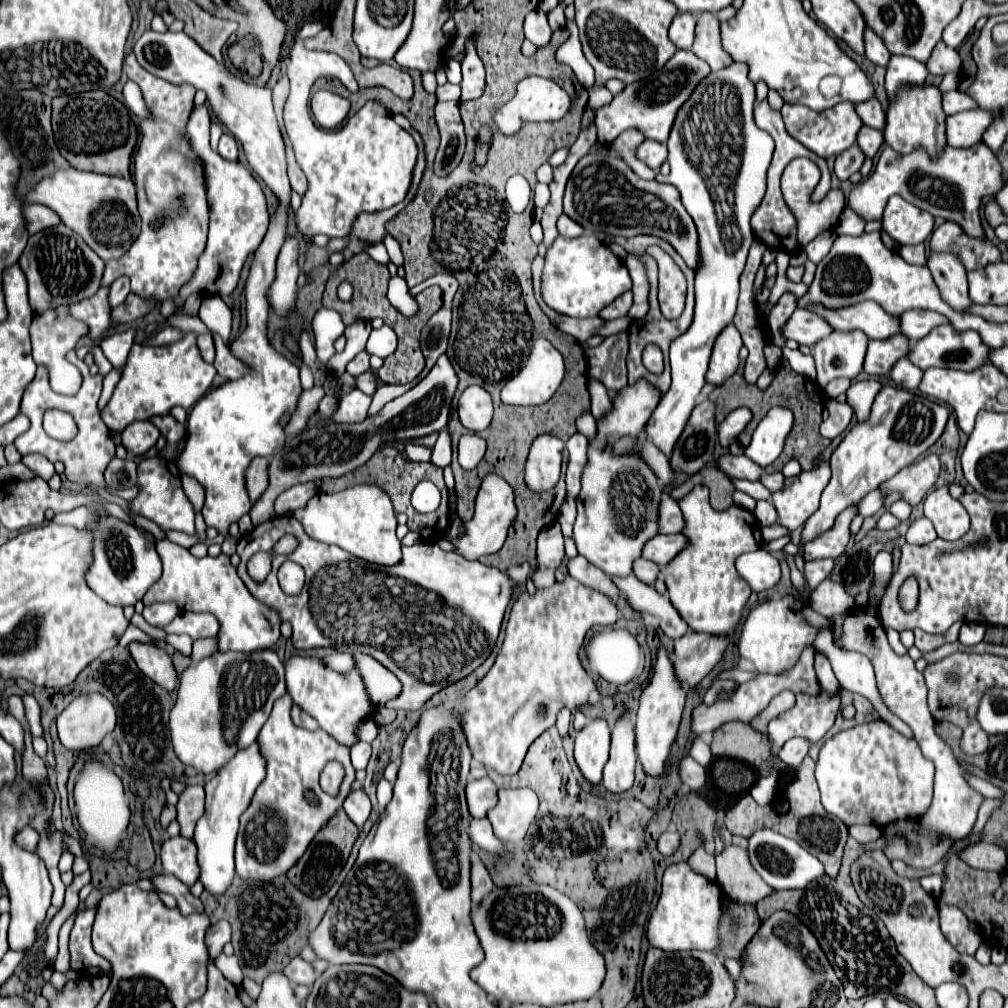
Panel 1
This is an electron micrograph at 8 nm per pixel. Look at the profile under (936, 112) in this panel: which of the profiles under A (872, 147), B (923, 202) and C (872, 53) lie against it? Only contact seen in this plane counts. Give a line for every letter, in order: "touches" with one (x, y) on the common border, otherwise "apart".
A: touches (883, 136)
B: touches (916, 150)
C: apart

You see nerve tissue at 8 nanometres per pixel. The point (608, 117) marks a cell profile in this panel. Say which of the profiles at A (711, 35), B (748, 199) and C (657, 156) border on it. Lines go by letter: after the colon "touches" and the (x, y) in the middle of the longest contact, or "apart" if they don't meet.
A: touches (701, 58)
B: touches (683, 103)
C: touches (655, 140)

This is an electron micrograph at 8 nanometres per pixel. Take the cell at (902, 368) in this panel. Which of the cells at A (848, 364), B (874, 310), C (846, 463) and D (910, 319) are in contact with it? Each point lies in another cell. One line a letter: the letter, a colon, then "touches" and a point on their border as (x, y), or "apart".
A: apart
B: apart
C: touches (907, 389)
D: apart

